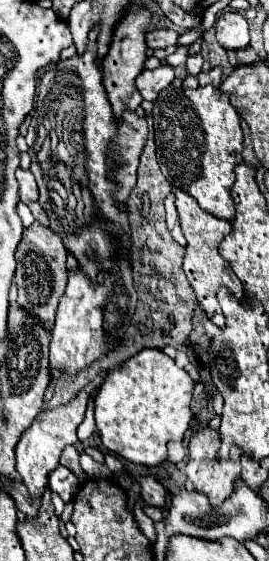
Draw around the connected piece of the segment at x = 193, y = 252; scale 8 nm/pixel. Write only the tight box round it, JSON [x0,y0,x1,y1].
[175,190,243,328]

